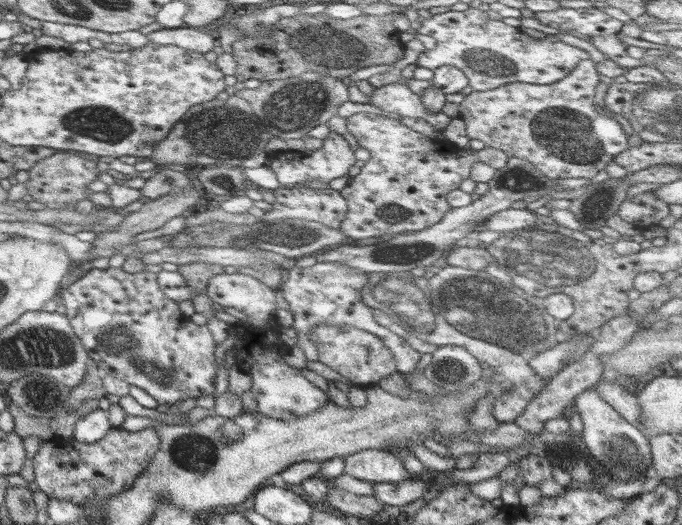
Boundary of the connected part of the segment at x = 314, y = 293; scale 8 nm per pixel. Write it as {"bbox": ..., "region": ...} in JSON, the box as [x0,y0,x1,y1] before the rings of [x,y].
{"bbox":[283,264,421,374],"region":[[[315,264],[309,268],[291,268],[287,280],[283,284],[283,298],[288,304],[288,311],[292,314],[291,328],[295,330],[298,346],[307,360],[318,360],[313,342],[307,339],[307,332],[317,326],[355,326],[381,339],[381,342],[391,351],[395,359],[396,371],[409,374],[416,367],[421,354],[414,350],[403,338],[393,334],[388,328],[379,326],[373,318],[373,309],[359,302],[357,290],[365,284],[365,274],[353,274],[349,268],[335,266],[335,264]]]}

